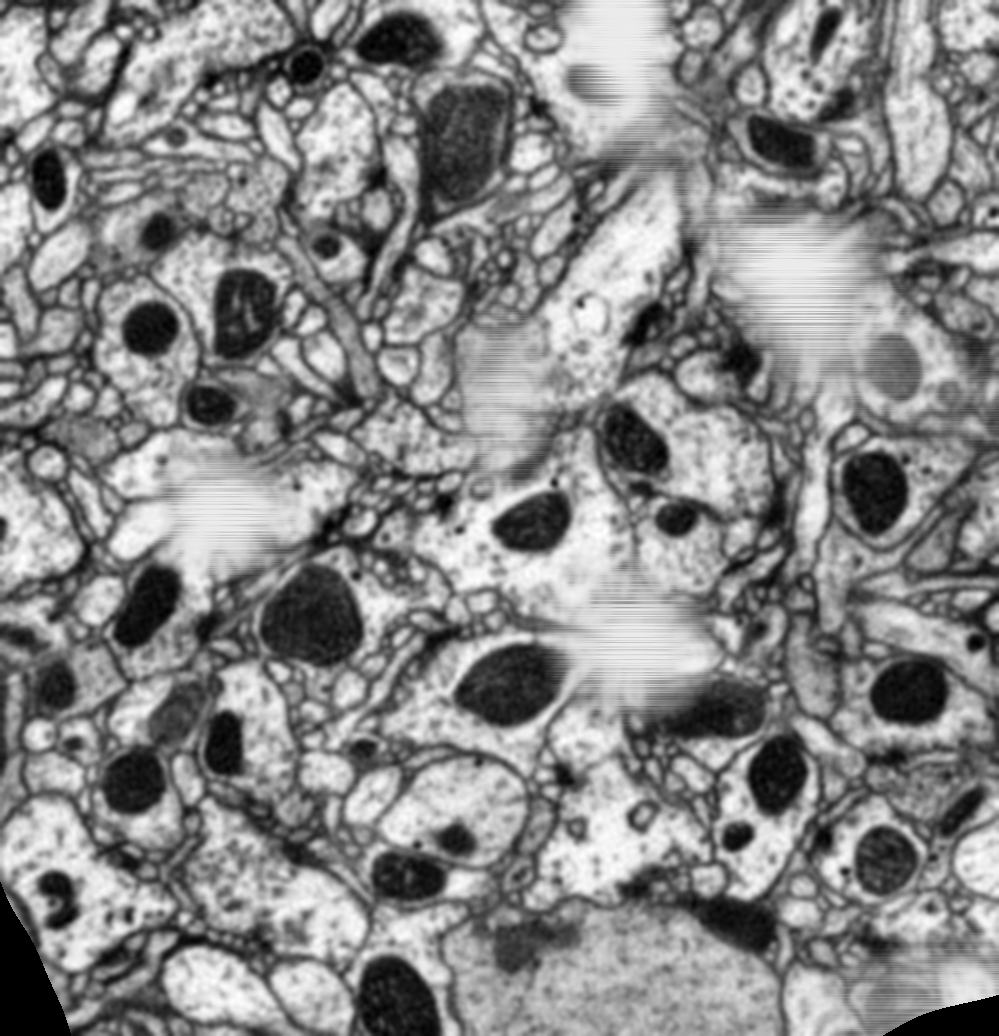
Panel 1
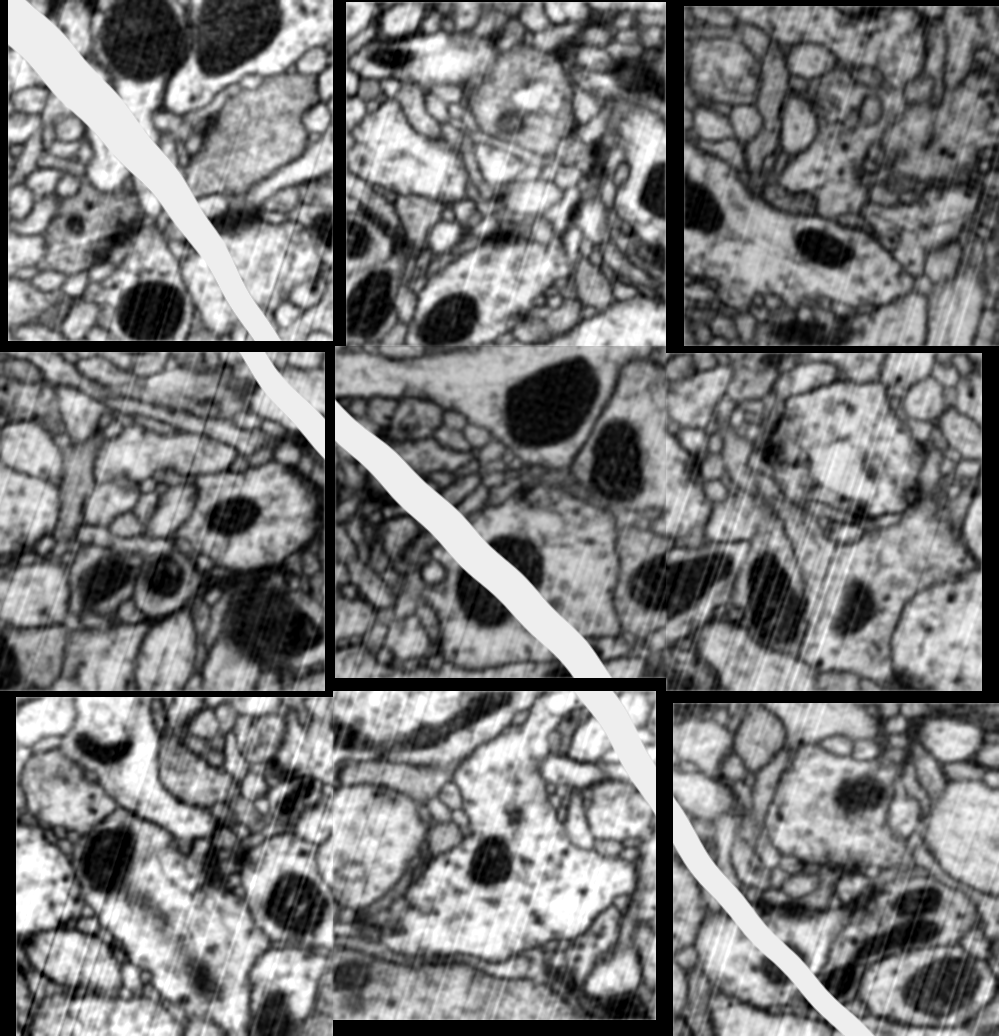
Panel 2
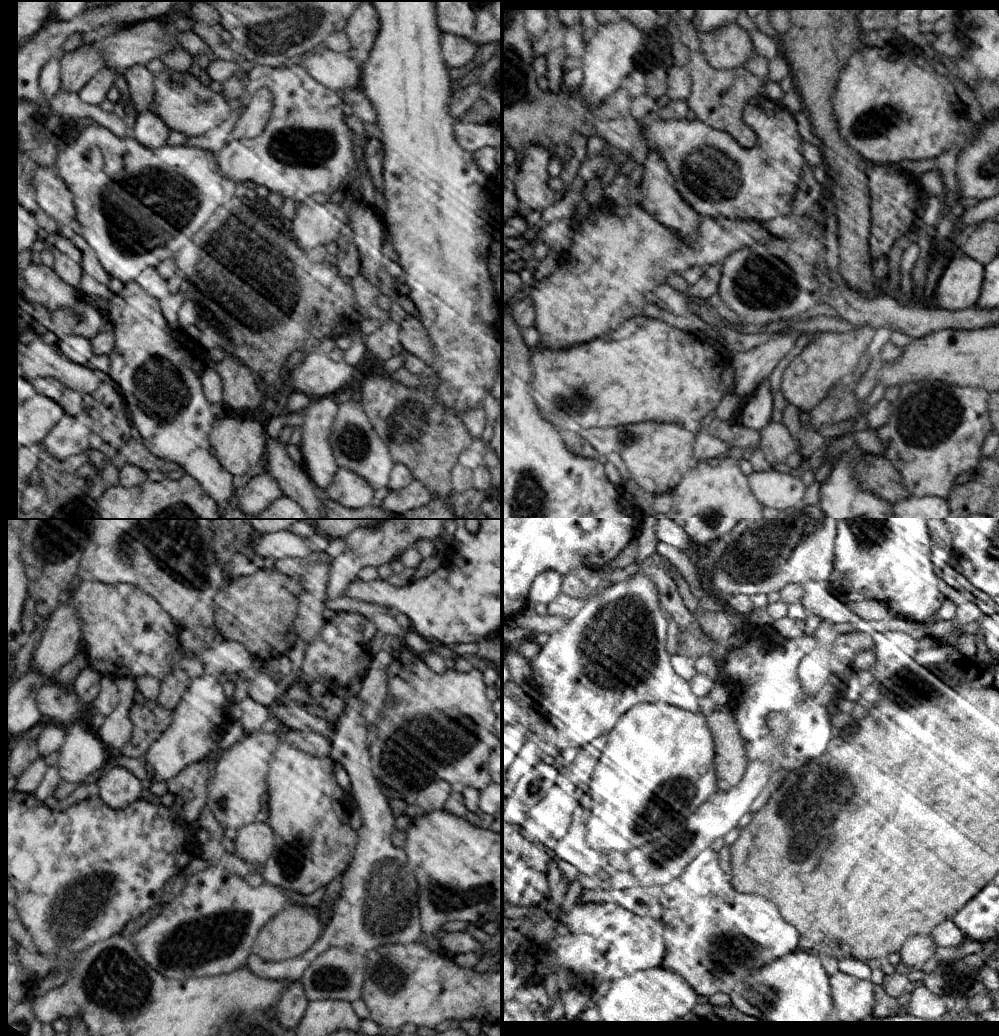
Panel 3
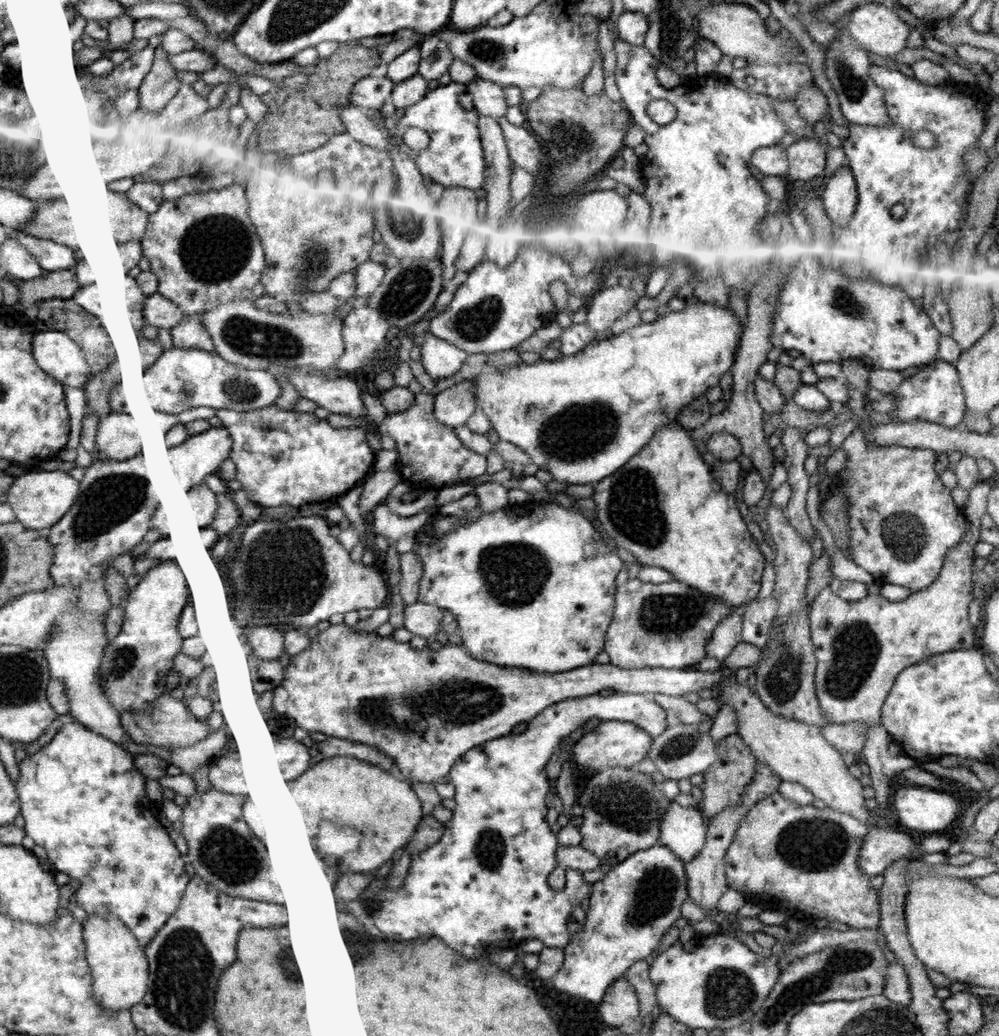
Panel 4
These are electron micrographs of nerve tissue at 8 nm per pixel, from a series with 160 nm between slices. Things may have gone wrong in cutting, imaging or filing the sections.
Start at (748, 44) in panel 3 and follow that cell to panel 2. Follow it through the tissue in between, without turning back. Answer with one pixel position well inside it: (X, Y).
(963, 434)

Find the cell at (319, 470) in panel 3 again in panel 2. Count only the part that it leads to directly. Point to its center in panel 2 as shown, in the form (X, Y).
(481, 296)

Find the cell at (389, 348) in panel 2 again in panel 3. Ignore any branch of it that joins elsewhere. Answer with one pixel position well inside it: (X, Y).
(345, 488)

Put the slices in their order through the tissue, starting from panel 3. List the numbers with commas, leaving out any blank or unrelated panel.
3, 1, 4, 2

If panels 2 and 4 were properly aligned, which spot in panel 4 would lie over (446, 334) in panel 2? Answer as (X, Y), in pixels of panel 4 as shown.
(479, 328)

